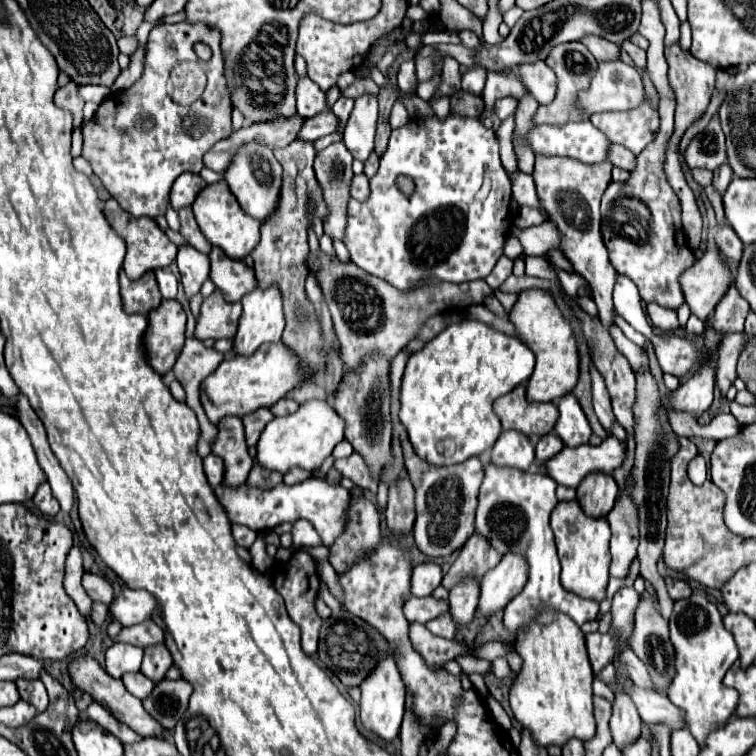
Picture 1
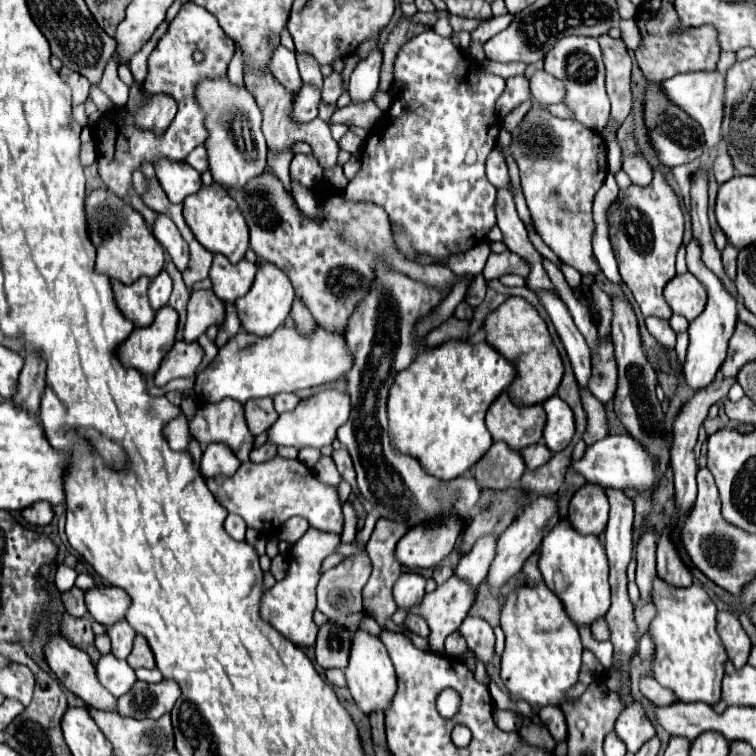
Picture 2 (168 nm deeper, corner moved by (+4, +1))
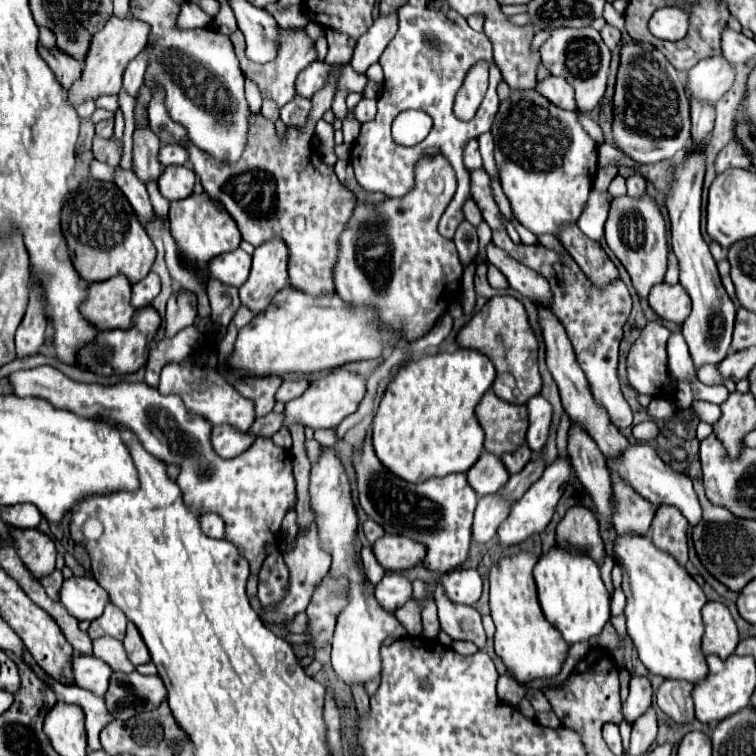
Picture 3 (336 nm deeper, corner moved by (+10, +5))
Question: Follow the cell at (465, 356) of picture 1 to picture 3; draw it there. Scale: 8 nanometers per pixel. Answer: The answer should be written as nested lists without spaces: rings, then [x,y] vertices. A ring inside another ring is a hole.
[[[459,348],[453,354],[439,352],[435,356],[425,356],[401,368],[395,380],[387,386],[371,426],[373,448],[381,464],[397,478],[413,484],[469,470],[483,452],[483,430],[475,418],[475,406],[481,396],[491,388],[493,380],[495,368],[491,360],[481,352],[467,348]]]

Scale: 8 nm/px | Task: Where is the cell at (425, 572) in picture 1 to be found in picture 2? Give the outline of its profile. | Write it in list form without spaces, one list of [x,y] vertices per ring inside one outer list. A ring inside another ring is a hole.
[[[405,572],[393,588],[393,596],[399,608],[411,608],[421,602],[425,594],[425,578],[417,572]]]

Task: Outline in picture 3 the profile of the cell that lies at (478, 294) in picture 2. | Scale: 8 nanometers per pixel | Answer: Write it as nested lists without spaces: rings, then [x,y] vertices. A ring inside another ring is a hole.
[[[481,222],[481,224],[477,226],[477,232],[479,232],[479,254],[483,256],[483,254],[485,254],[485,246],[487,246],[489,240],[491,240],[491,228],[489,228],[489,224]]]

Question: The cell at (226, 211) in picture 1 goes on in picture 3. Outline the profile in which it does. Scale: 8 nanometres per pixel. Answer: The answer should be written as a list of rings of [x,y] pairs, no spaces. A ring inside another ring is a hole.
[[[205,192],[203,194],[191,194],[189,198],[171,202],[169,208],[169,230],[177,244],[177,250],[181,252],[183,260],[195,270],[197,276],[209,278],[207,262],[213,260],[213,256],[231,252],[239,248],[241,234],[235,224],[235,220],[229,216],[229,212],[215,200],[211,200]]]

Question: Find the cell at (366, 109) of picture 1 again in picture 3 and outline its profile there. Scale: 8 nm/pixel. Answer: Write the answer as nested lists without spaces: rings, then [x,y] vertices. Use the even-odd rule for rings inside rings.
[[[391,12],[389,16],[379,14],[373,22],[373,26],[357,40],[355,46],[355,54],[351,58],[353,68],[359,74],[365,74],[365,70],[375,64],[383,52],[383,48],[393,40],[393,36],[397,34],[397,12]]]

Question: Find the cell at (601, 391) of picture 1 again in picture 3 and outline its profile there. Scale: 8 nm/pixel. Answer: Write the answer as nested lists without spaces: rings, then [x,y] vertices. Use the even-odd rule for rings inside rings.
[[[493,242],[487,244],[485,248],[489,264],[497,266],[509,280],[509,286],[527,296],[535,304],[543,304],[549,308],[549,284],[533,270],[529,270],[523,264],[517,264],[505,250],[497,248]]]

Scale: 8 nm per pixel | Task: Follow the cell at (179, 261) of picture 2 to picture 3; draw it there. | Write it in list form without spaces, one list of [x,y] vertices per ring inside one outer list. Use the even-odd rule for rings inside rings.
[[[117,168],[113,182],[121,188],[121,192],[127,196],[127,200],[131,202],[135,214],[143,220],[149,222],[153,218],[153,206],[149,202],[149,194],[145,190],[145,184],[141,184],[141,180],[137,180],[133,170],[123,170]]]

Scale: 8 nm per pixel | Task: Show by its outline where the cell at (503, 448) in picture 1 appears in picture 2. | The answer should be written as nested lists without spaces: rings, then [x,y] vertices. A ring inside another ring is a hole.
[[[493,442],[489,452],[475,464],[475,478],[493,490],[505,490],[519,482],[525,472],[525,460],[521,452],[515,452],[503,442]]]

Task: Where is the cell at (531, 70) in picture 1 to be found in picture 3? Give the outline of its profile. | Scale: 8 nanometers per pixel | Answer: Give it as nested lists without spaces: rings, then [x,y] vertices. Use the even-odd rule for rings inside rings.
[[[551,76],[551,78],[543,80],[543,82],[539,82],[537,90],[549,102],[553,102],[559,108],[565,108],[565,110],[575,110],[577,108],[577,104],[575,104],[575,92],[573,92],[571,84],[565,78],[561,78],[561,76]]]

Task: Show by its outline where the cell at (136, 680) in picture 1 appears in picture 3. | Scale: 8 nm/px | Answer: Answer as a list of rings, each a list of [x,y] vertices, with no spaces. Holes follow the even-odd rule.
[[[75,656],[73,658],[73,680],[79,688],[85,688],[93,692],[95,696],[103,696],[109,678],[111,678],[111,668],[97,660],[95,656]]]

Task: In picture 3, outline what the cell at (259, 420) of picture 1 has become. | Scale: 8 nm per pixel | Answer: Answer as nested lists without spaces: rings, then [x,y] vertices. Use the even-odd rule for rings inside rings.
[[[265,376],[265,380],[245,380],[245,384],[233,384],[235,390],[255,402],[255,414],[265,416],[275,406],[275,392],[281,386],[283,378]]]

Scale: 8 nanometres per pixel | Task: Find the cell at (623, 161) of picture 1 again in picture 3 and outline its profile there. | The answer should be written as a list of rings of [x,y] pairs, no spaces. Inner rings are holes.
[[[633,174],[631,178],[627,178],[627,196],[641,198],[645,194],[645,190],[647,190],[647,182],[641,176]]]

